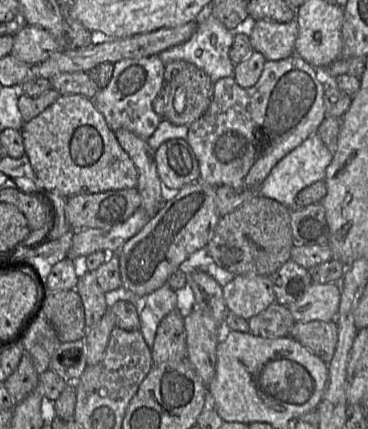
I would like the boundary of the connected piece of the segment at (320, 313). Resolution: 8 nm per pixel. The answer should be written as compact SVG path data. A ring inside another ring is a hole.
M313 284L298 301L286 305L296 323L336 319L341 298L339 284Z

